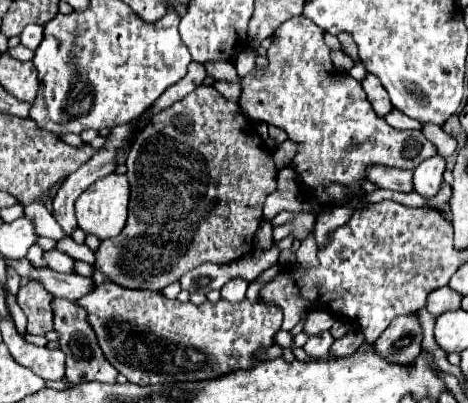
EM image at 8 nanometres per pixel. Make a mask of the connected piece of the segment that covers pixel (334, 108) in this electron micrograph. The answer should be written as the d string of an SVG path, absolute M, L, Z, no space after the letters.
M294 17L278 31L274 33L274 43L268 49L268 71L260 73L258 69L252 69L242 79L242 95L240 95L240 107L244 115L252 121L264 121L268 125L276 125L288 133L288 137L296 143L300 143L300 151L296 153L292 167L296 169L296 181L306 187L308 193L304 193L308 199L318 199L320 203L332 203L332 199L324 191L326 181L336 181L346 187L350 187L352 197L360 191L360 181L366 175L366 167L370 165L388 165L388 167L400 167L400 169L414 169L418 163L430 155L436 153L434 143L430 143L422 131L400 131L390 127L382 117L378 117L366 99L366 93L362 85L352 79L348 73L342 73L334 69L330 61L330 47L324 43L324 31L310 23L306 17Z

